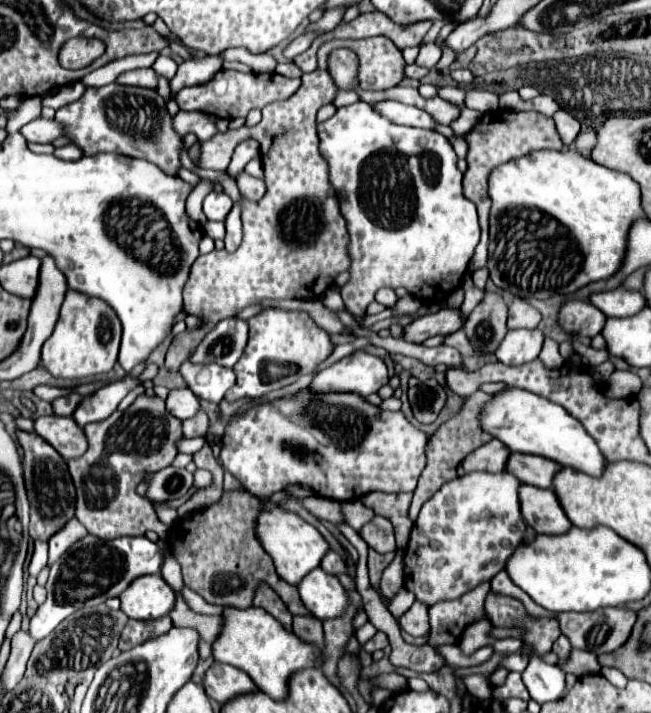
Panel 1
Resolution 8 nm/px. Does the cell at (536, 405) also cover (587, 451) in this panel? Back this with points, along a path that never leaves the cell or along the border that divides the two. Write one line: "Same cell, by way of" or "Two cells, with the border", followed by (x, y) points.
Same cell, by way of (558, 434)

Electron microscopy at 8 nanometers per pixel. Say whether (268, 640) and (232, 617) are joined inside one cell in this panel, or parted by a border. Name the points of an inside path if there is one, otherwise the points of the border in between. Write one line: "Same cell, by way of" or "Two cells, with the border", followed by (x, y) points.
Same cell, by way of (265, 651)

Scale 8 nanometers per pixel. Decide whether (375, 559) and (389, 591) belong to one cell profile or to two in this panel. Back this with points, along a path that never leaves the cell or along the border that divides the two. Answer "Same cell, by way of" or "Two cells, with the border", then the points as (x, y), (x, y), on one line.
Two cells, with the border (390, 600), (380, 590), (380, 582), (382, 581), (382, 576), (384, 576), (385, 569), (388, 569), (388, 566), (395, 559), (396, 551)

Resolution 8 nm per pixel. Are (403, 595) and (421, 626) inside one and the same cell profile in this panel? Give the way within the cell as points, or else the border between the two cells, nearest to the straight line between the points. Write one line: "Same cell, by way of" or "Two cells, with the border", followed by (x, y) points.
Two cells, with the border (398, 620), (399, 617), (402, 617), (413, 606), (413, 603), (416, 600)

